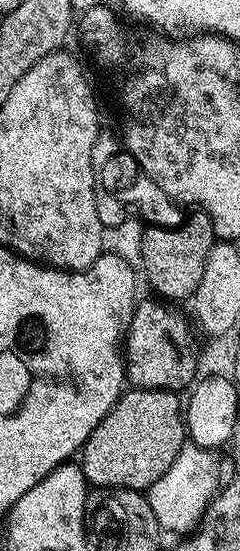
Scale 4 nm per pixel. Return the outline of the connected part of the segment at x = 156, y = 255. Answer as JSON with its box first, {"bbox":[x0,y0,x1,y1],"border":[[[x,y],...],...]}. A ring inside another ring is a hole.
{"bbox":[139,210,217,302],"border":[[[198,210],[192,213],[177,228],[144,227],[143,237],[139,240],[143,272],[148,282],[160,292],[156,293],[167,302],[190,301],[191,295],[197,290],[197,282],[201,282],[205,258],[209,258],[209,250],[217,243],[213,222],[209,217]]]}

